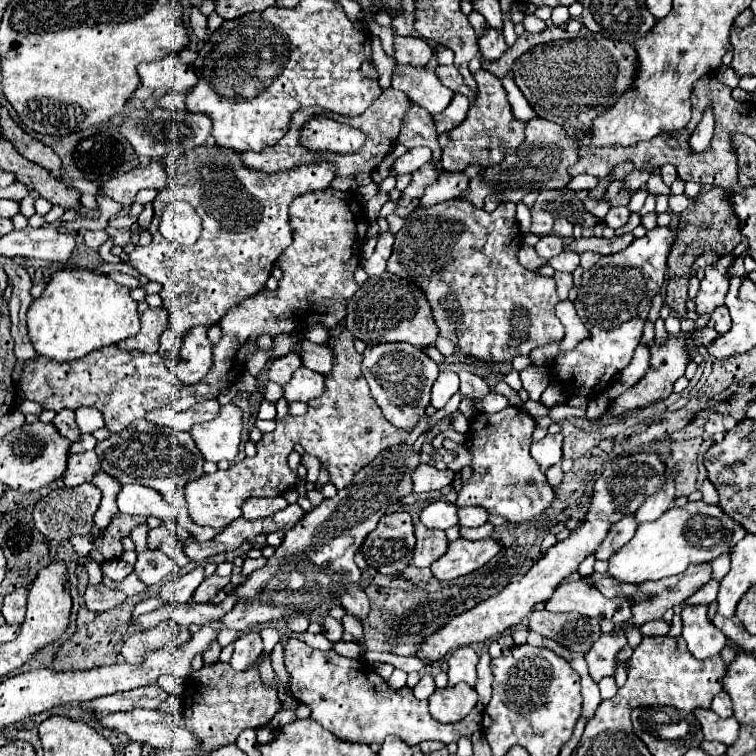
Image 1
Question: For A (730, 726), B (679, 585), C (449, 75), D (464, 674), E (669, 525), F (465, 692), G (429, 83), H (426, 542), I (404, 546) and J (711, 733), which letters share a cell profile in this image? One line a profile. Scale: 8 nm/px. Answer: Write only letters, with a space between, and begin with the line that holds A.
A J
B
C
D
E
F
G
H
I

